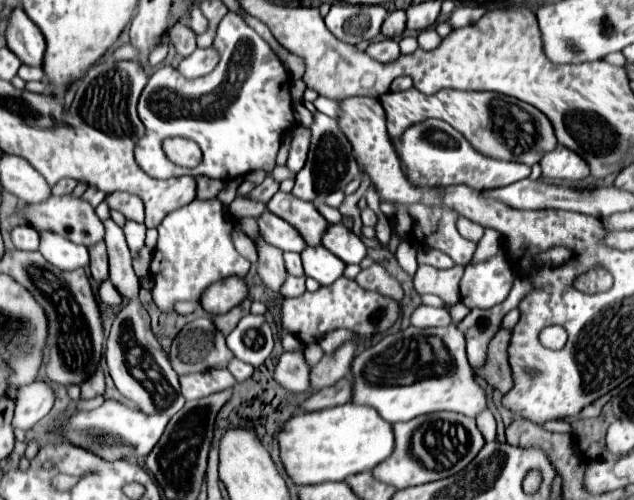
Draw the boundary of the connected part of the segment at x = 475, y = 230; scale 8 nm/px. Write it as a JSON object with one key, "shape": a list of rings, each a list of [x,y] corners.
{"shape":[[[460,218],[458,220],[458,232],[464,236],[464,238],[468,238],[468,240],[472,240],[472,242],[480,242],[480,238],[484,236],[484,228],[480,226],[480,224],[476,224],[476,222],[472,222],[472,220],[466,220],[466,218]]]}

